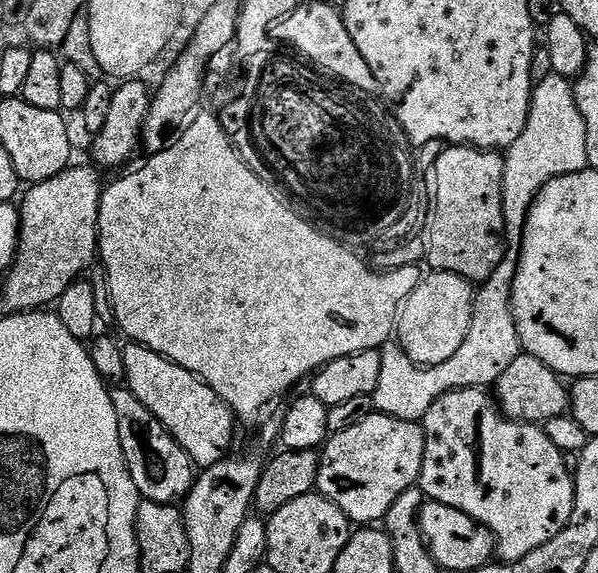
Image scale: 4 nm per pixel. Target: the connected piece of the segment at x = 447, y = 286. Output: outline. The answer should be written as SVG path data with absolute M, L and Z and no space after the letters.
M427 273L399 313L396 336L407 356L419 366L439 366L464 344L474 315L473 283L455 273Z

